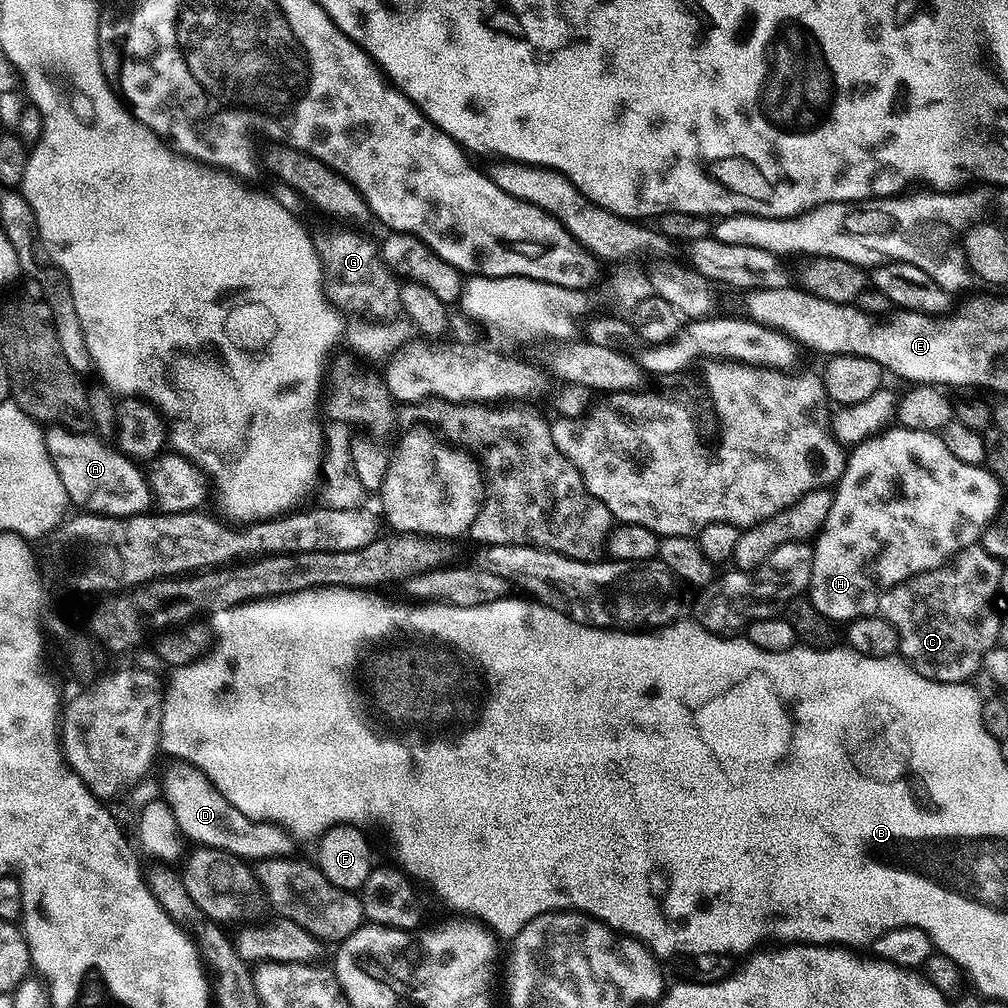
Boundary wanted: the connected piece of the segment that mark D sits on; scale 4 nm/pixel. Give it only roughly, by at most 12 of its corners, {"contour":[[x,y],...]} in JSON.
{"contour":[[187,762],[162,799],[195,845],[245,862],[292,856],[294,837],[251,820]]}

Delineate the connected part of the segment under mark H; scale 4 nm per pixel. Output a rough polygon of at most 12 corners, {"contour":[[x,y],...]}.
{"contour":[[899,426],[847,453],[807,599],[837,622],[973,547],[1000,481]]}

